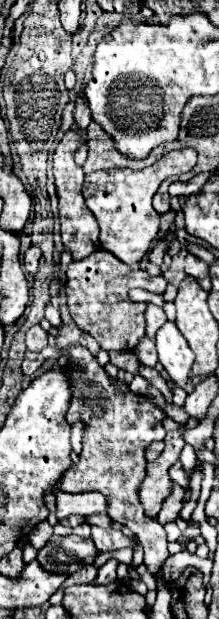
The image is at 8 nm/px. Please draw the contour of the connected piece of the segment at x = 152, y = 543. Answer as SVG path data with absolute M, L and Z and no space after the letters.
M75 344L65 350L67 362L65 362L65 372L69 378L81 378L85 376L83 382L75 384L71 406L67 416L93 416L85 420L83 428L83 450L79 454L79 464L71 466L61 480L57 482L55 488L67 490L67 492L101 492L105 494L109 502L109 516L115 522L121 522L123 526L131 528L135 536L139 538L143 552L145 552L145 566L151 574L157 574L157 570L163 566L165 558L169 556L167 552L167 536L163 526L155 520L145 516L139 500L137 500L137 488L141 480L145 478L145 452L153 440L163 440L163 420L167 418L161 408L157 408L147 396L139 396L133 392L127 394L115 394L115 400L111 402L111 408L107 416L103 416L103 388L95 390L95 376L101 376L101 368L97 358L81 346Z

